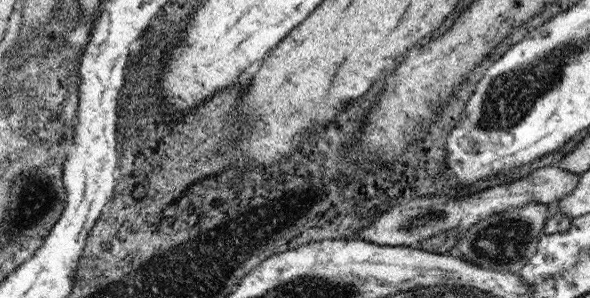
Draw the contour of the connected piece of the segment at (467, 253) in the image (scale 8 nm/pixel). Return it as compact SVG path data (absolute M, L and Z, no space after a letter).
M530 204L517 210L505 210L493 213L477 221L467 232L461 233L462 239L457 243L459 257L489 270L519 274L537 252L537 243L543 237L545 222L549 217L548 205Z

